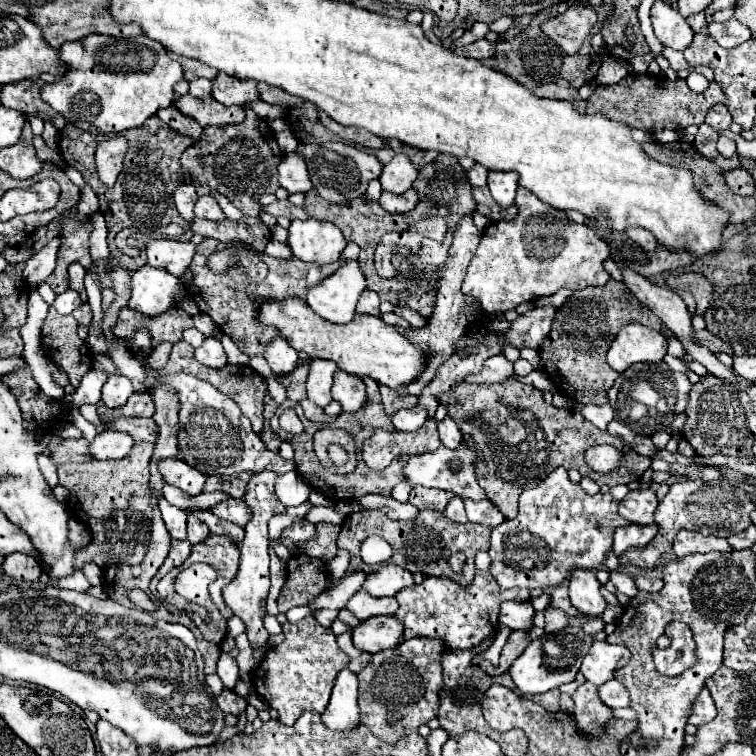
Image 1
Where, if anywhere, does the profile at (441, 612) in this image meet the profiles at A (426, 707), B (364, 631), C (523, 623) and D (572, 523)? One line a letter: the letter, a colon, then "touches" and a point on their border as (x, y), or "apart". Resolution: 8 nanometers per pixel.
A: touches (429, 637)
B: touches (401, 625)
C: touches (507, 600)
D: touches (506, 588)

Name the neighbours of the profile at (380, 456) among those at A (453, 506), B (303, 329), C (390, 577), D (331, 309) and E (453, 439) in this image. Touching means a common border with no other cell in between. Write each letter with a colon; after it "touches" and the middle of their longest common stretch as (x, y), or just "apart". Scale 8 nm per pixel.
A: apart
B: apart
C: apart
D: apart
E: touches (438, 433)

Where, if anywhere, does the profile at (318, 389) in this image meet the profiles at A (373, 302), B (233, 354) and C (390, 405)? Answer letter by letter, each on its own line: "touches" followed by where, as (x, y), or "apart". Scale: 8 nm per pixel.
A: apart
B: apart
C: apart

